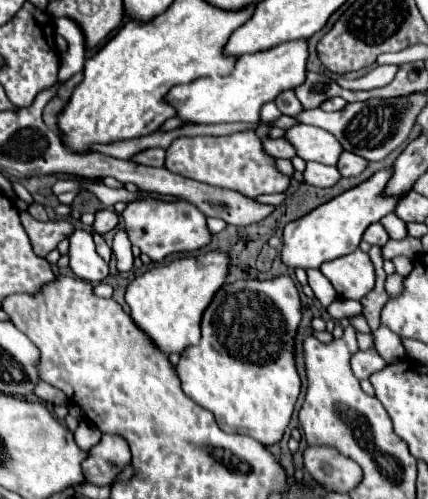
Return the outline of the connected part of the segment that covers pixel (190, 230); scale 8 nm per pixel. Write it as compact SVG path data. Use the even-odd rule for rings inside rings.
M140 200L126 206L122 212L126 234L132 244L140 248L142 254L150 256L152 262L162 262L168 254L174 252L192 252L210 242L210 232L206 228L206 218L188 202L156 202Z

